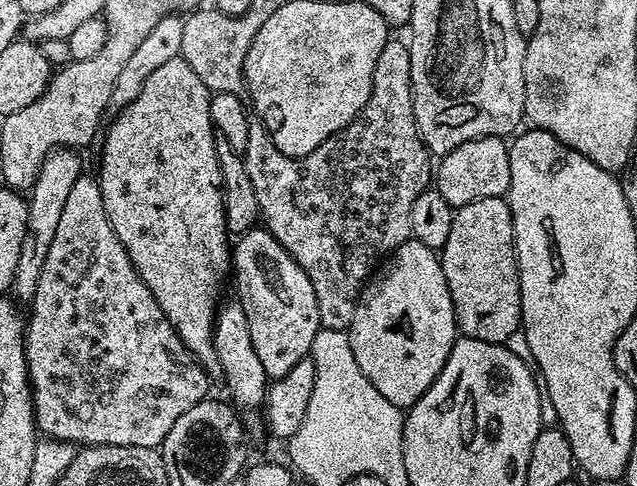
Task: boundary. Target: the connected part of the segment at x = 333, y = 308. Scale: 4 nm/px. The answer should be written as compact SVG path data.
M395 39L388 40L385 51L381 51L381 59L377 59L377 67L373 71L373 87L365 107L355 116L350 123L343 128L340 133L325 139L317 151L301 158L286 157L273 143L273 139L268 135L267 128L263 126L260 117L249 116L249 143L242 153L245 163L245 171L249 171L249 180L253 183L253 191L257 191L257 203L265 228L275 236L277 243L293 255L293 259L309 275L309 283L313 283L313 291L317 295L317 307L319 308L319 324L325 329L350 330L351 320L355 314L355 308L359 306L359 294L363 292L363 286L368 277L372 276L373 270L386 258L394 253L395 248L401 243L405 243L411 237L409 227L409 211L421 195L433 181L433 157L428 153L421 135L417 131L417 123L413 115L413 99L411 98L411 51L406 44L403 45Z

